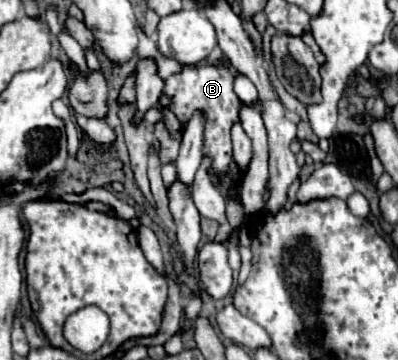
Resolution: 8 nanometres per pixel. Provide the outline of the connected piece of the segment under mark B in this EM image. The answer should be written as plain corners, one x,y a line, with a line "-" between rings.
185,65
179,73
173,73
165,79
163,95
171,99
169,111
175,113
181,125
189,123
193,113
205,115
205,143
203,143
203,155
211,159
209,175
213,175
219,183
227,185
227,177
231,173
231,127
235,123
241,123
241,99
233,91
233,73
223,65

